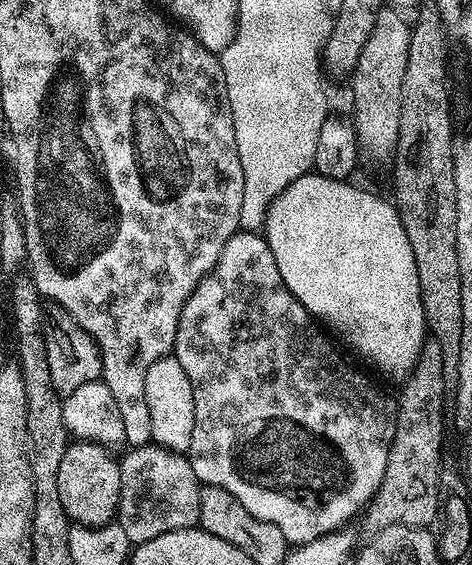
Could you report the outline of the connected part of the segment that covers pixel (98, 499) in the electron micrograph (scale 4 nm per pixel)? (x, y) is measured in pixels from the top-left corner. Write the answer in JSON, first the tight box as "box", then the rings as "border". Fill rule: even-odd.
{"box":[56,440,120,526],"border":[[[74,440],[67,445],[56,484],[60,484],[60,504],[64,504],[71,523],[105,526],[115,521],[120,500],[120,468],[119,459],[110,454],[113,453],[107,447],[95,442]]]}

